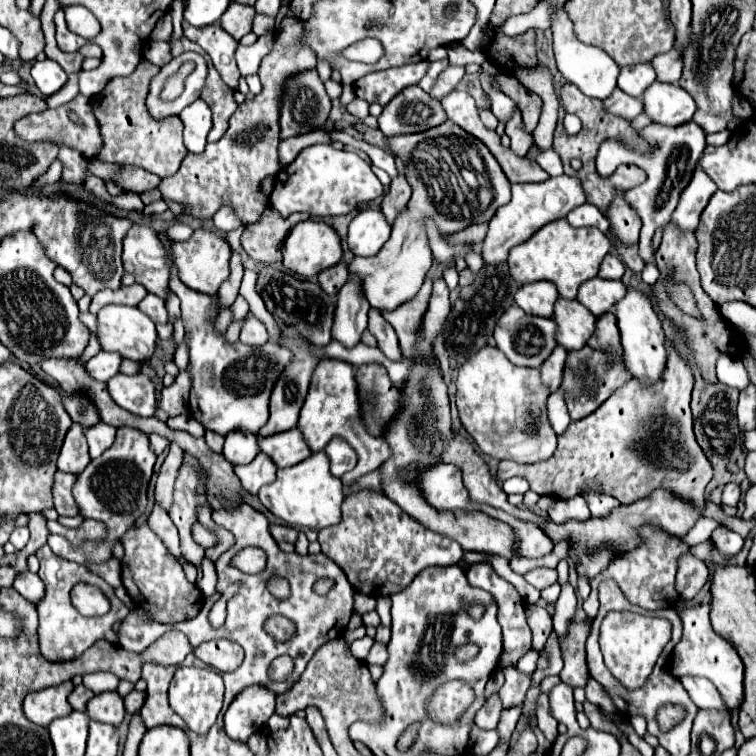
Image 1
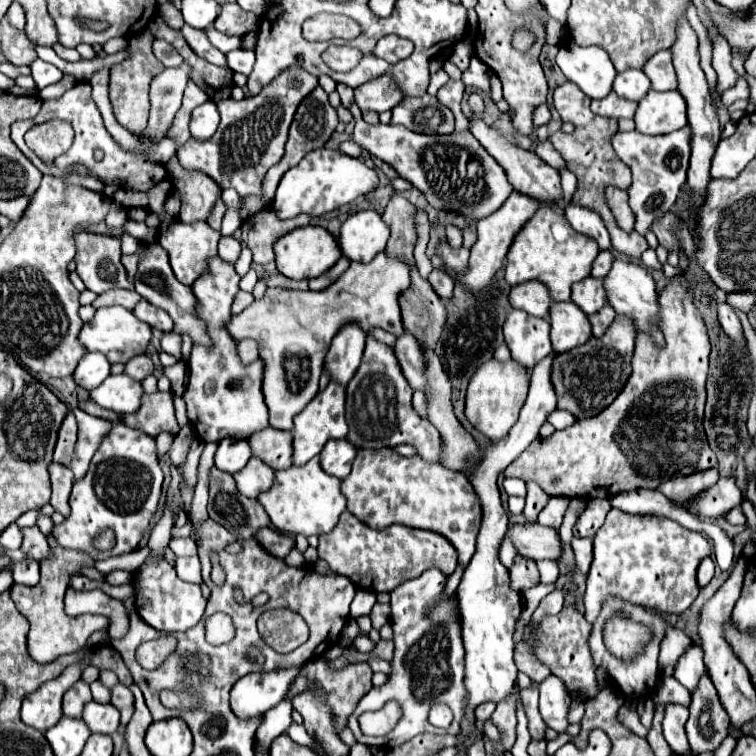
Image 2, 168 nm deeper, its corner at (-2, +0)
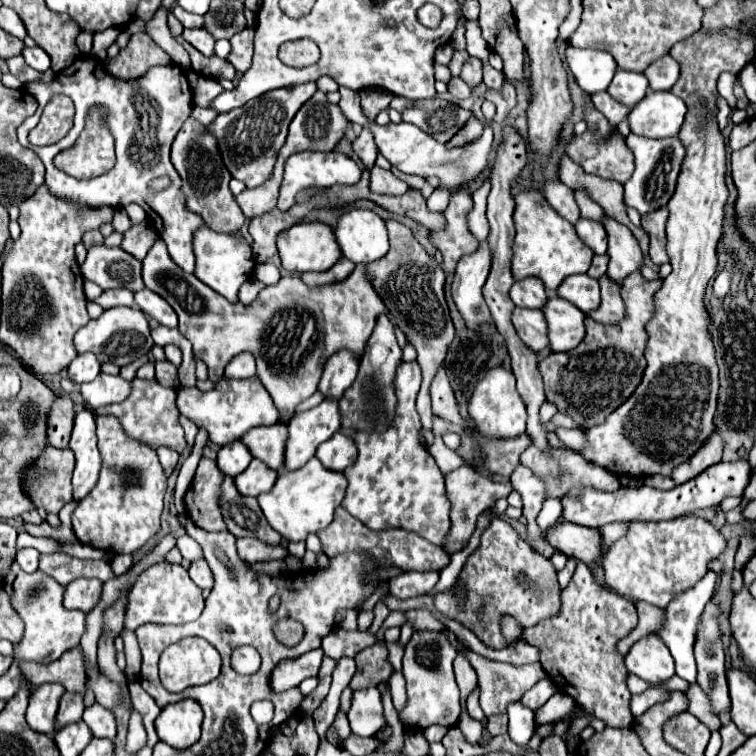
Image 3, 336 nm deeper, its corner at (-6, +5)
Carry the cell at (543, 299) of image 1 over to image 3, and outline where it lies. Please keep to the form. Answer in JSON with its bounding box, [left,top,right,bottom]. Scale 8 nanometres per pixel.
[509,277,547,309]

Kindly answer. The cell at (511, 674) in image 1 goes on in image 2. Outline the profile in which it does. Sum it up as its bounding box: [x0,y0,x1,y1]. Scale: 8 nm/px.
[491,694,517,750]

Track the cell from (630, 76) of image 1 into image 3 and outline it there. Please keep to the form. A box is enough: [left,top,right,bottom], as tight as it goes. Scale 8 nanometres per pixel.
[607,71,649,107]

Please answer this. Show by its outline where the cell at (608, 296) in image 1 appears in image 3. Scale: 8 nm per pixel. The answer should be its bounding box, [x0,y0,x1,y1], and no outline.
[557,273,599,313]

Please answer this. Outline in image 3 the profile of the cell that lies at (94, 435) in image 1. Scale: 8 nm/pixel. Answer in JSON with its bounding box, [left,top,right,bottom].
[69,409,101,501]

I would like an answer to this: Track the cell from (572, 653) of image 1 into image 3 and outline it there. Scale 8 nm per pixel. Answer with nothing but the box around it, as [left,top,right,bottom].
[523,563,637,727]

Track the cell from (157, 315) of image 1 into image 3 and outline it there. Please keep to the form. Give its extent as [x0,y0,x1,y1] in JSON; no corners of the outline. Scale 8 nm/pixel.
[135,289,177,327]

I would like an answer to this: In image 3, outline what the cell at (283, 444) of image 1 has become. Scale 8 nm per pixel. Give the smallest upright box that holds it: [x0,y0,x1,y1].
[241,423,287,471]

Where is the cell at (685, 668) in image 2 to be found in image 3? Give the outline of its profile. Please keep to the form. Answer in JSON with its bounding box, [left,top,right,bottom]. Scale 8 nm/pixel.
[657,571,719,683]

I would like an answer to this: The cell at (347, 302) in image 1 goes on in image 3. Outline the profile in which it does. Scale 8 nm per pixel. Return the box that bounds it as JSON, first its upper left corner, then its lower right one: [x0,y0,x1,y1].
[319,349,359,397]

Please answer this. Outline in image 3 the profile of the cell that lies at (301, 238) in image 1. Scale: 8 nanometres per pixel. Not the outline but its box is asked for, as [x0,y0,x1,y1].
[277,223,341,271]

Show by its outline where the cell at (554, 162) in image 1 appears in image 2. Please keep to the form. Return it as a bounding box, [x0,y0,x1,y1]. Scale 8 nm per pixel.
[561,170,577,202]

